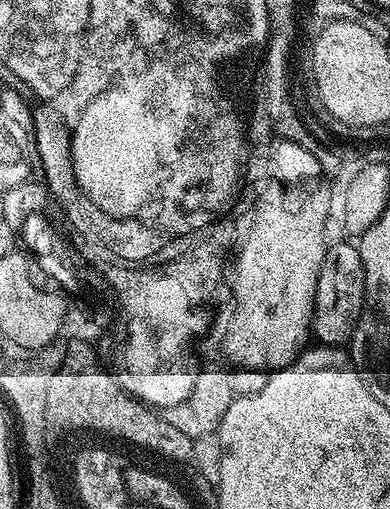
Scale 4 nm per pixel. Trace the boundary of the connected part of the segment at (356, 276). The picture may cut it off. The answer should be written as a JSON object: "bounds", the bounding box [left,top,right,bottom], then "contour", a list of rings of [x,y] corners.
{"bounds":[311,243,366,346],"contour":[[[330,243],[325,250],[323,266],[313,299],[313,326],[311,336],[321,346],[345,346],[350,343],[362,312],[366,311],[365,272],[356,243]]]}

